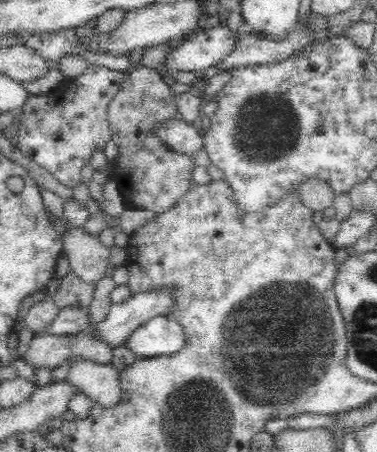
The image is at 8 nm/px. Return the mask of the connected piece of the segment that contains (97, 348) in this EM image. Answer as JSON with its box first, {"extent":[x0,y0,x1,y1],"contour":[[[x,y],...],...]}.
{"extent":[19,333,112,370],"contour":[[[48,333],[34,336],[24,356],[19,358],[26,364],[34,366],[35,370],[42,367],[52,369],[60,366],[68,358],[72,361],[76,358],[89,358],[100,363],[110,363],[112,350],[108,344],[90,337],[82,335],[59,337]]]}

